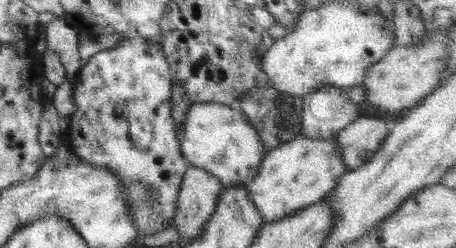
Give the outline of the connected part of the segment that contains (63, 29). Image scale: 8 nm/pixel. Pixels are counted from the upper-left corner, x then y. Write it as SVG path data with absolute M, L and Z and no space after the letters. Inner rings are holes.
M61 17L55 18L43 27L46 28L47 51L57 52L64 66L66 78L74 80L82 67L77 50L77 31Z

